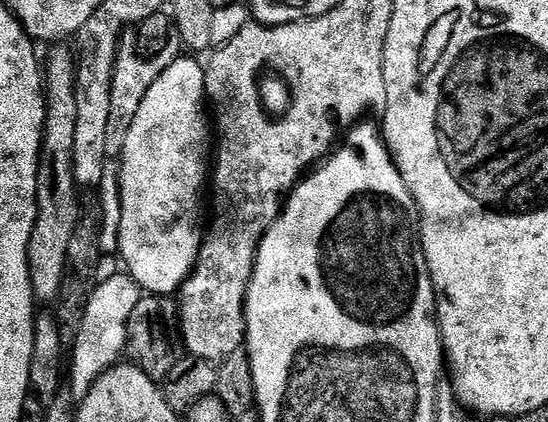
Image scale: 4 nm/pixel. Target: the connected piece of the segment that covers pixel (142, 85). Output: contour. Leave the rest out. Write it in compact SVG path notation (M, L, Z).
M173 33L160 55L143 57L138 54L132 36L125 35L120 38L115 58L113 87L110 88L109 122L105 139L105 151L109 159L117 159L122 156L126 136L129 135L129 128L133 125L133 118L137 115L138 108L141 107L145 92L149 91L153 83L161 77L161 73L167 70L181 55L182 45L179 35Z

